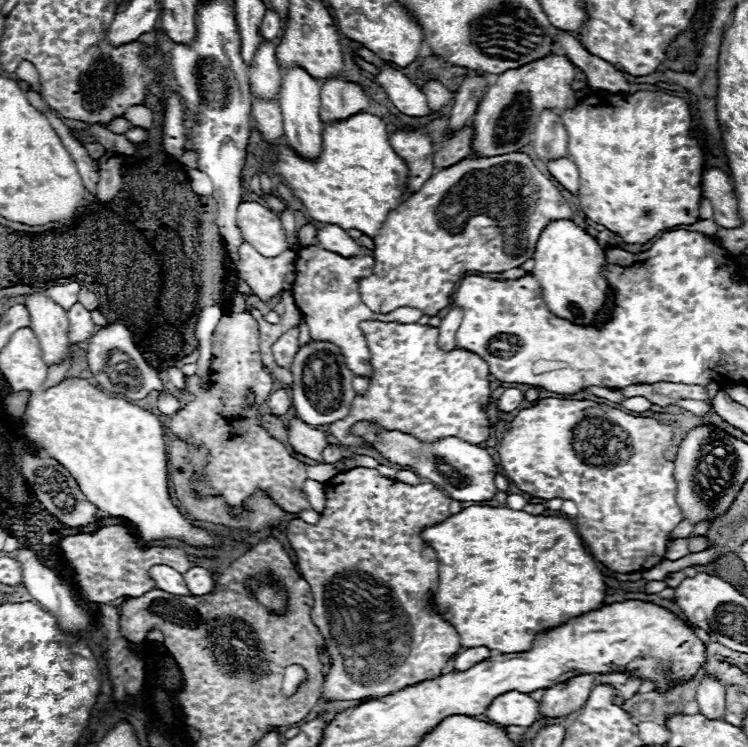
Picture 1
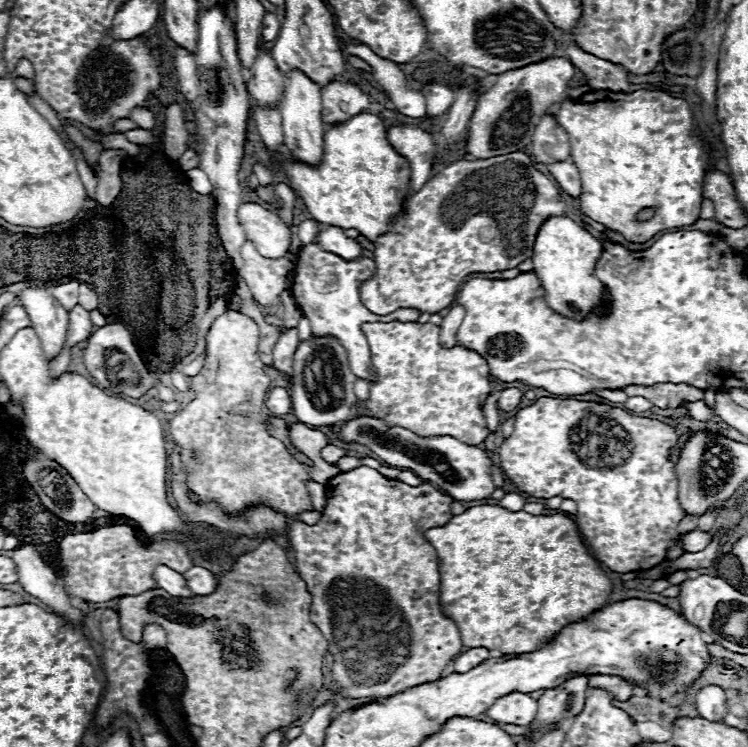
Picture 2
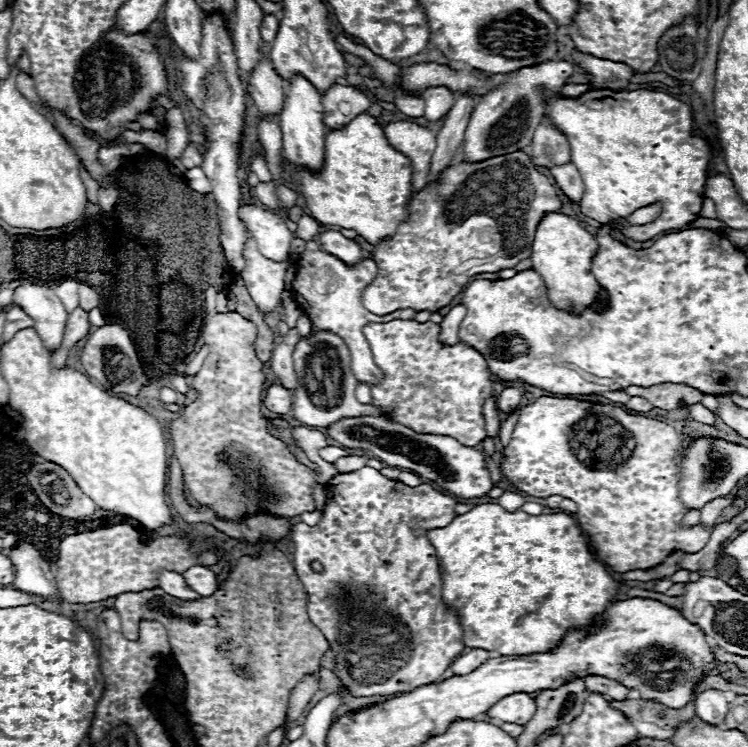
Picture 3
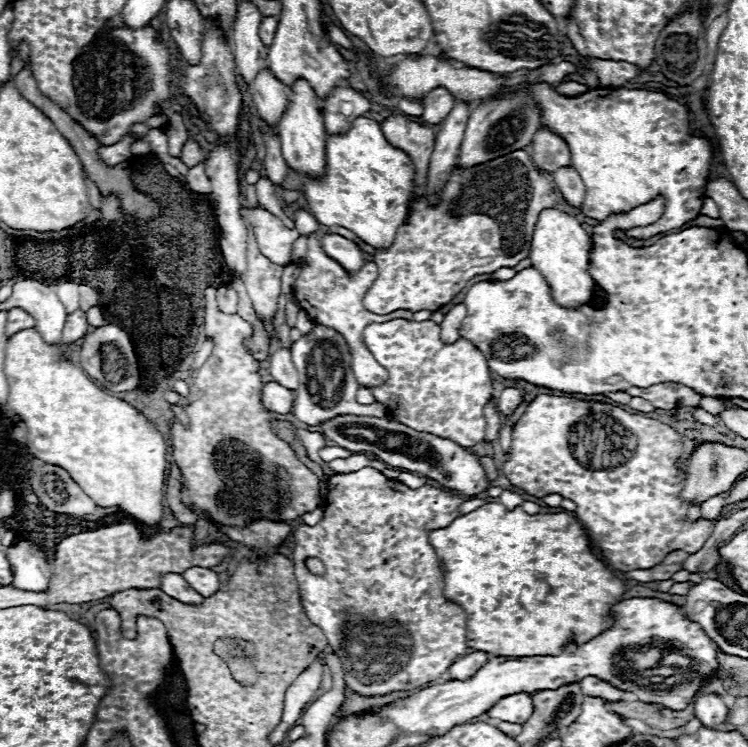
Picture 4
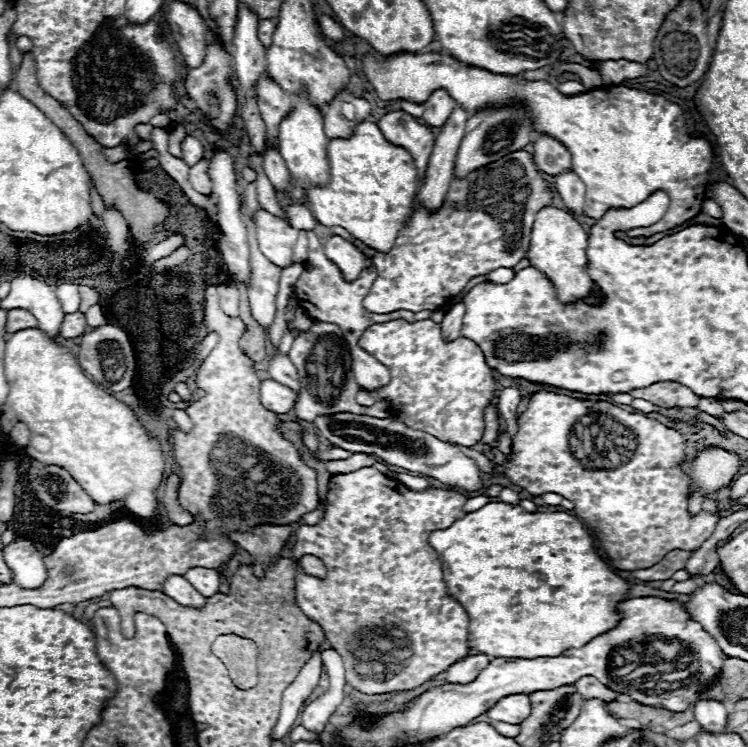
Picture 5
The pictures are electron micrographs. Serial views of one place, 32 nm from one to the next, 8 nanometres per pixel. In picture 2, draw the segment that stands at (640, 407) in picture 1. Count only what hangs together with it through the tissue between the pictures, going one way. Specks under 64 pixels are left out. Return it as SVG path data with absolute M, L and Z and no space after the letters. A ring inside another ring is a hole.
M642 396L628 398L628 400L624 402L624 406L626 406L628 410L634 410L634 412L646 412L646 410L652 408L652 404L650 404L646 398L642 398Z

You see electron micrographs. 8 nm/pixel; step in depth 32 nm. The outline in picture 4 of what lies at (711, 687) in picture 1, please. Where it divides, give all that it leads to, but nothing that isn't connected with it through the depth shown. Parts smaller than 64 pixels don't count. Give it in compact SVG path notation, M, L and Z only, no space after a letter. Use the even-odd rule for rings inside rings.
M704 694L704 696L696 696L694 712L696 712L696 718L704 726L718 730L724 724L726 716L728 716L728 706L726 706L722 696L718 696L718 694Z

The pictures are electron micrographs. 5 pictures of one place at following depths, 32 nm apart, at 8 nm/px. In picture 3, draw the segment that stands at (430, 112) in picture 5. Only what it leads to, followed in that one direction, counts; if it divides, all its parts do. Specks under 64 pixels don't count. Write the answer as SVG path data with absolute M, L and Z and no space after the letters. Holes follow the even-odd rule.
M446 86L426 88L422 92L422 96L424 96L424 102L426 102L424 118L430 120L430 122L440 120L442 116L446 116L448 110L454 106L454 100L456 100L456 94L452 90L448 90Z

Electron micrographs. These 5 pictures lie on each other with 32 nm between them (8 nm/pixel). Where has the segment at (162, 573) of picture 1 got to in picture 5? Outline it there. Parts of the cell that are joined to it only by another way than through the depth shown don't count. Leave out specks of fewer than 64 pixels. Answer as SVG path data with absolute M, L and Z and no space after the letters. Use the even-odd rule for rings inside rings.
M168 576L168 580L164 580L162 592L172 596L178 604L192 606L192 608L200 608L206 602L206 598L200 592L196 592L192 584L188 584L188 580L184 580L182 576Z

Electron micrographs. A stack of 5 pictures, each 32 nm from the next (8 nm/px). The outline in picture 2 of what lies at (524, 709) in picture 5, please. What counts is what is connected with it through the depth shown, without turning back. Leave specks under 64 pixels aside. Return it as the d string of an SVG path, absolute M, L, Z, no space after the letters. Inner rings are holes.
M510 692L502 698L498 698L492 708L486 710L486 716L502 722L502 724L516 724L516 726L528 726L538 712L538 704L530 694L522 692Z

